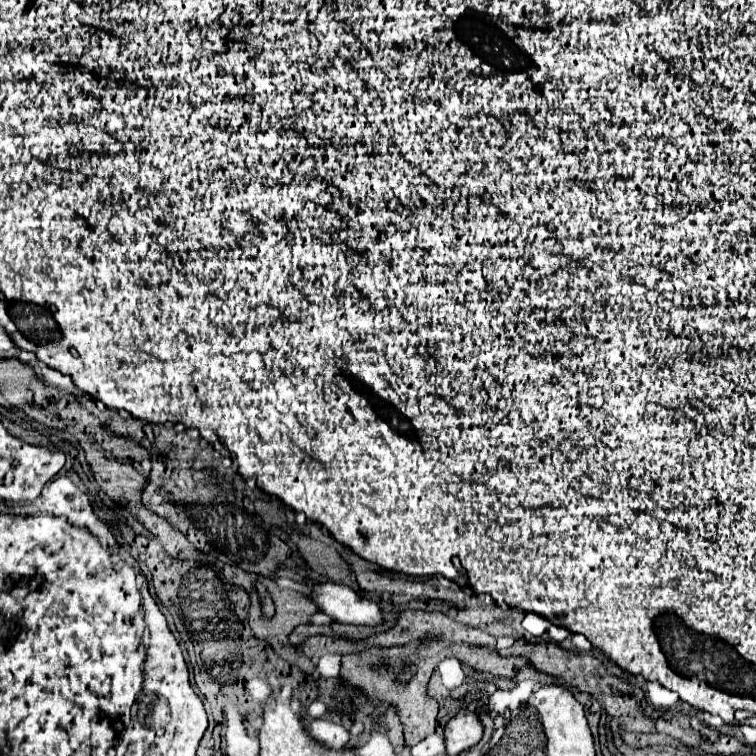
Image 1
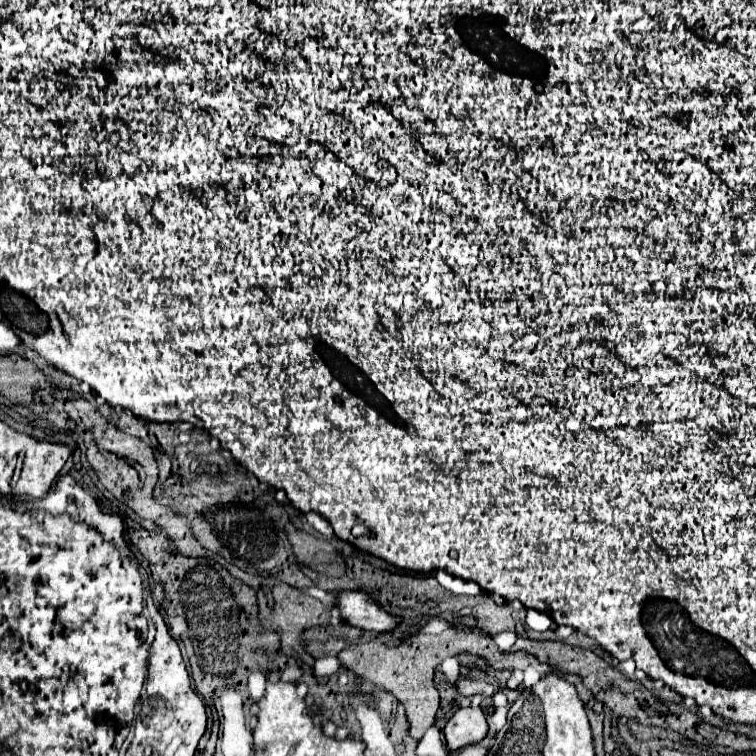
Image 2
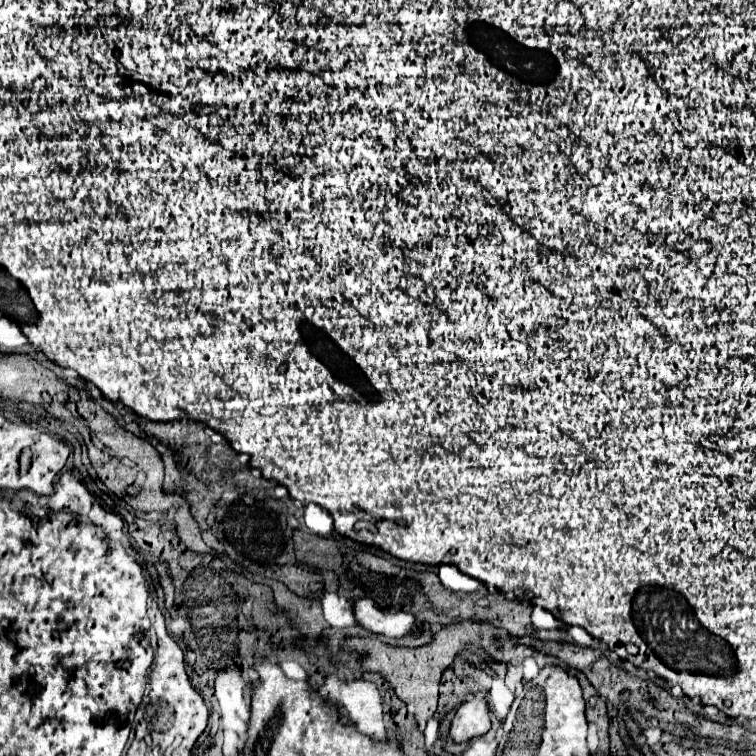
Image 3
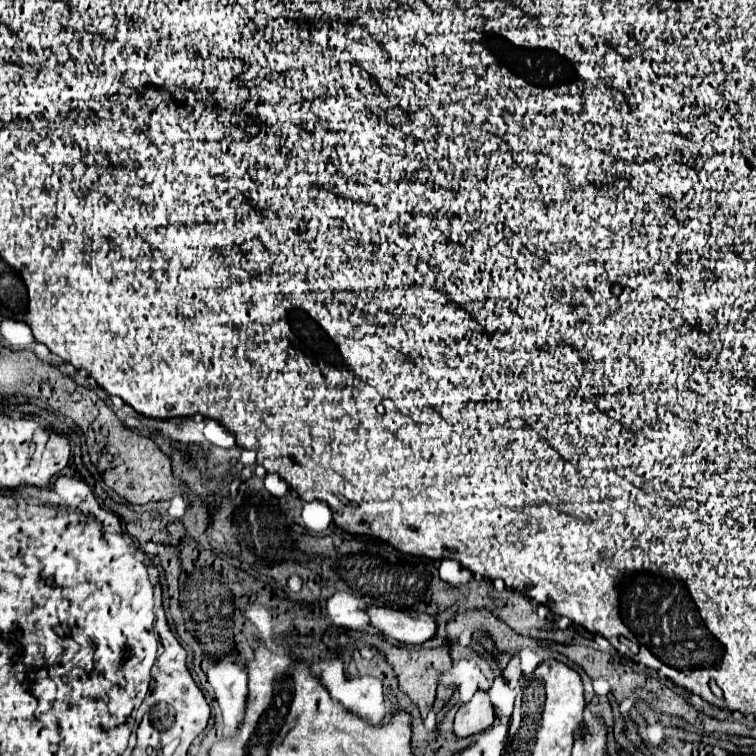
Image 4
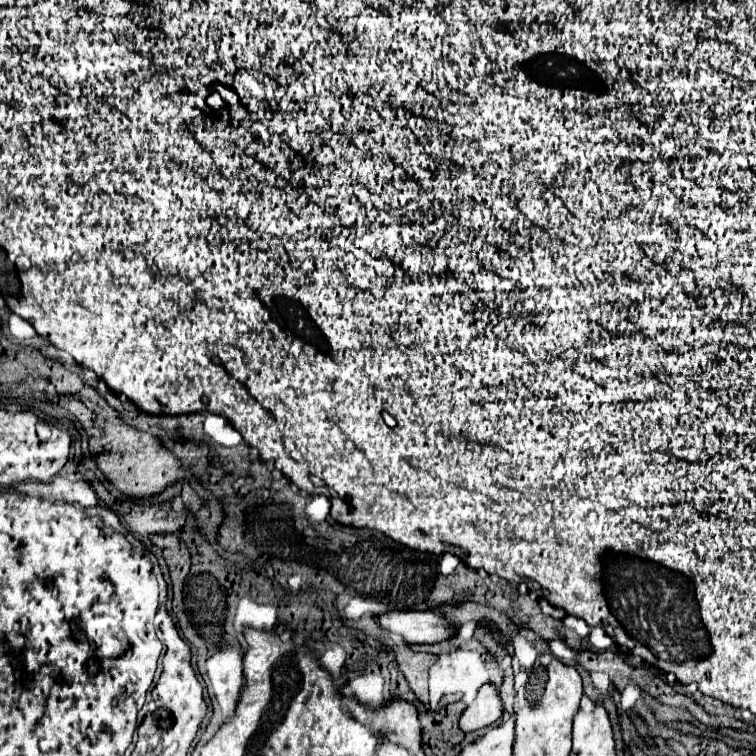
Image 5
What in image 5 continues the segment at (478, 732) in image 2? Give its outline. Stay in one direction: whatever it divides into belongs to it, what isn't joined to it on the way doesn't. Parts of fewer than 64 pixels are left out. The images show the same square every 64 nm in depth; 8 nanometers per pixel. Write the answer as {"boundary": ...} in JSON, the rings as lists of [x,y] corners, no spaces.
{"boundary":[[[486,684],[480,688],[474,702],[462,712],[458,724],[462,732],[474,732],[474,730],[494,724],[500,718],[500,714],[502,714],[500,698],[496,696],[494,686]]]}

